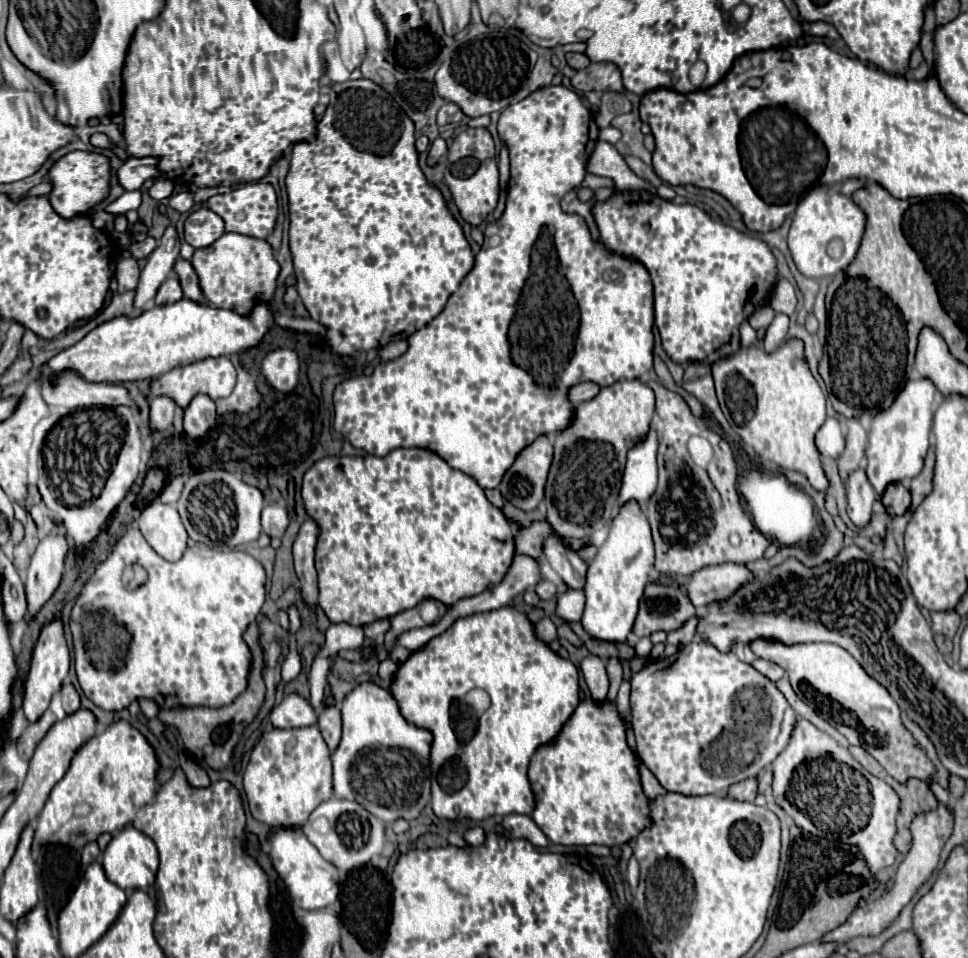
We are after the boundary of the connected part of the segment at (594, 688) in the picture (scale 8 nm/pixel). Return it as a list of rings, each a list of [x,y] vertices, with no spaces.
[[[588,655],[584,661],[582,661],[582,673],[584,673],[584,679],[588,683],[588,689],[590,689],[590,697],[598,703],[602,703],[606,699],[606,693],[608,693],[608,675],[606,675],[606,663],[600,659],[600,657],[594,657],[594,655]]]

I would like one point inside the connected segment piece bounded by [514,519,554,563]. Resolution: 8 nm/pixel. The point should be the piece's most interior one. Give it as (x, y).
(529, 540)

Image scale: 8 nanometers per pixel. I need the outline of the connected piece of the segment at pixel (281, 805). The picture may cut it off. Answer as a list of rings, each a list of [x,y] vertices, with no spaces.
[[[316,725],[302,729],[272,729],[262,735],[252,749],[250,761],[244,769],[244,793],[254,819],[266,823],[272,829],[278,827],[302,827],[304,819],[324,801],[332,797],[332,757]]]

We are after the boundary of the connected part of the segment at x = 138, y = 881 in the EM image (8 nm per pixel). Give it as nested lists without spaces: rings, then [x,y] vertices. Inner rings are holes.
[[[126,825],[106,847],[104,851],[104,871],[106,877],[116,883],[118,887],[122,887],[124,891],[132,893],[136,889],[150,889],[156,881],[156,867],[158,867],[158,855],[156,855],[156,845],[152,843],[152,839],[148,839],[148,835],[144,835],[142,831],[136,831],[136,827]],[[134,829],[134,831],[130,831]]]

